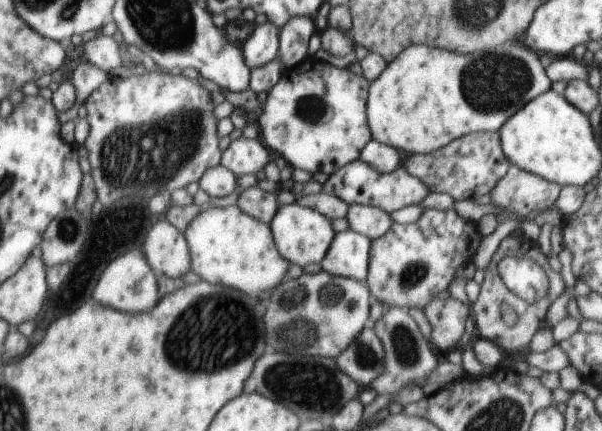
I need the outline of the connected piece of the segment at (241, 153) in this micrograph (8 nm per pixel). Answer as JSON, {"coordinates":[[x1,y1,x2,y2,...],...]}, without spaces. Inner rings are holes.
{"coordinates":[[240,136,232,140,222,152,221,166,237,178,247,173,253,175,268,163,268,149,258,143,257,138]]}

